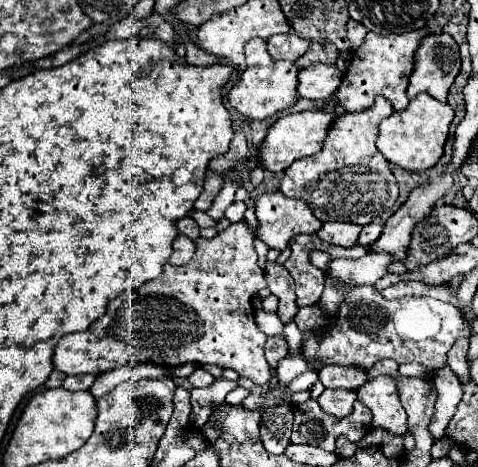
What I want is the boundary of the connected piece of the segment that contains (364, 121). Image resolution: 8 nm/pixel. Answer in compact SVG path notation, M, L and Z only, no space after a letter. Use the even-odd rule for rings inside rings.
M376 98L376 104L370 110L338 116L330 128L324 148L318 154L300 158L284 172L280 192L288 198L304 200L322 222L340 220L366 226L380 218L398 198L394 174L390 172L386 158L382 158L376 150L378 126L392 112L394 110L386 98Z

